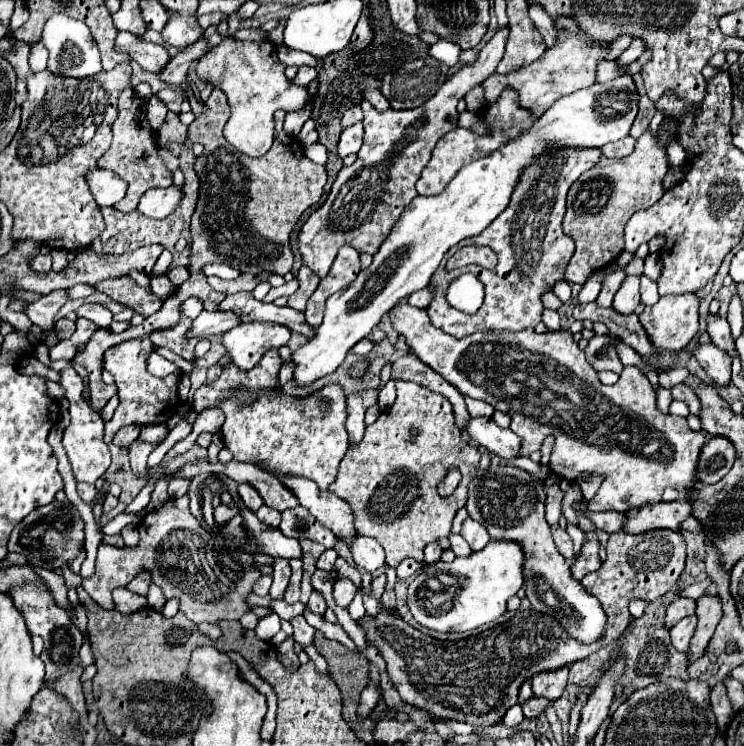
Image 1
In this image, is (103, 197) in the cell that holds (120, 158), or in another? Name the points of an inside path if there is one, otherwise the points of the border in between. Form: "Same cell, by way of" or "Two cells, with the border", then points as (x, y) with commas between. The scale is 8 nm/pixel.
Two cells, with the border (99, 168), (112, 170), (115, 174), (118, 174), (128, 184), (127, 193), (125, 194), (125, 197), (120, 202), (117, 202), (115, 204), (115, 207)

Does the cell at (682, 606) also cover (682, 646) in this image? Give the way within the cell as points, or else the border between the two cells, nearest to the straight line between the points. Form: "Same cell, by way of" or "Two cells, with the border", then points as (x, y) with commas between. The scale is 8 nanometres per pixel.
Two cells, with the border (670, 630), (685, 616), (696, 614)

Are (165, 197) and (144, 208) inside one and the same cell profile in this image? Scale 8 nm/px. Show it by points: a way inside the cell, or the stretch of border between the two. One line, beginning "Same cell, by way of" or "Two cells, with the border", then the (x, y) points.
Same cell, by way of (157, 203)

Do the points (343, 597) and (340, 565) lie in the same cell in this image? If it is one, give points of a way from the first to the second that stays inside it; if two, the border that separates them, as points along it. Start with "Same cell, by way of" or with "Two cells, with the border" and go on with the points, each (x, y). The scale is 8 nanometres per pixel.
Two cells, with the border (335, 579), (348, 578), (349, 580), (352, 580), (357, 586)

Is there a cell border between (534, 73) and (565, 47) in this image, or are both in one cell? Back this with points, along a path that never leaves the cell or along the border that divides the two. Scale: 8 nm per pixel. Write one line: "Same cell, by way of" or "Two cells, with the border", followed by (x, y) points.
Same cell, by way of (549, 63)

